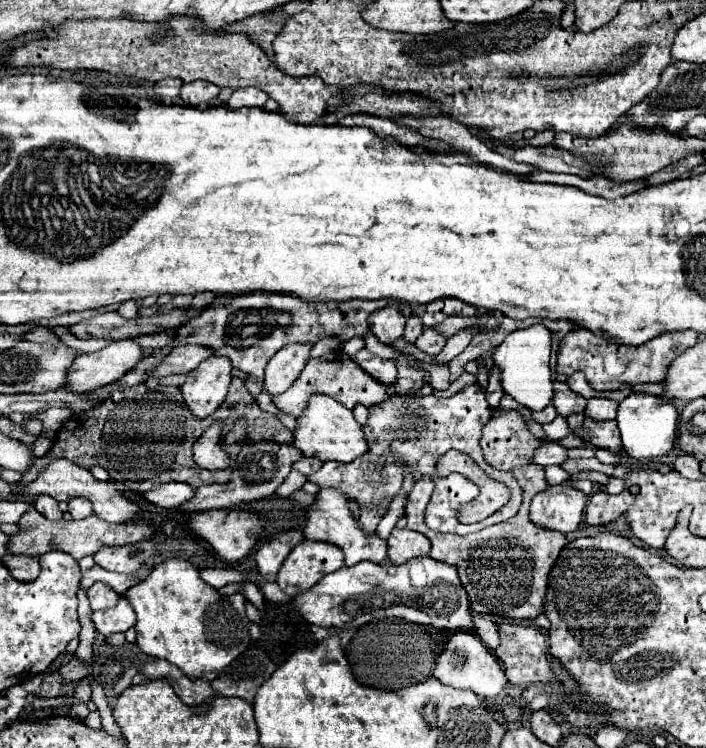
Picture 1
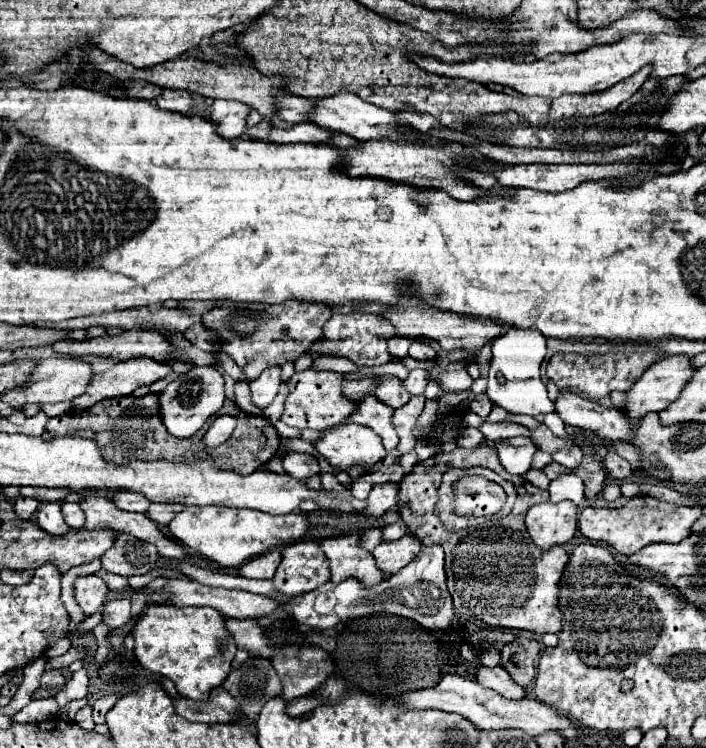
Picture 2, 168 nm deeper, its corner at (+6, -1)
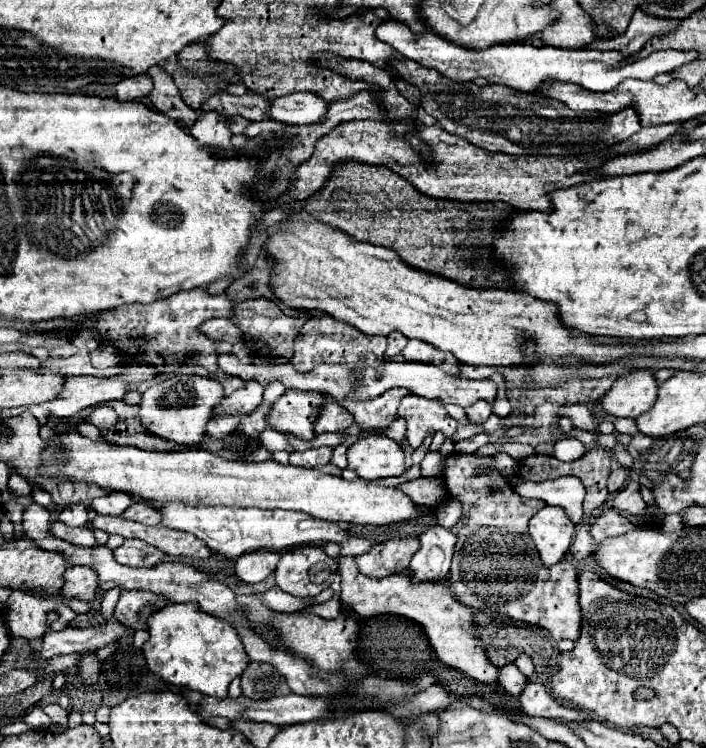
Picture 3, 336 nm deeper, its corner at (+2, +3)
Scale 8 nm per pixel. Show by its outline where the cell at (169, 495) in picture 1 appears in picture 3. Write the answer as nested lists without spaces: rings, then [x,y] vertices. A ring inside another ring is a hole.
[[[109,493],[109,495],[103,495],[99,499],[95,499],[91,503],[91,509],[99,511],[99,513],[105,513],[105,515],[123,515],[125,509],[129,505],[137,503],[137,499],[133,499],[133,495],[125,495],[125,493]]]

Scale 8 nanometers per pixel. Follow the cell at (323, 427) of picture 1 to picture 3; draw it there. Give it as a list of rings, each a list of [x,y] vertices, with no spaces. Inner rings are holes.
[[[367,435],[347,449],[347,469],[363,479],[393,477],[405,471],[405,455],[399,443],[385,435]]]

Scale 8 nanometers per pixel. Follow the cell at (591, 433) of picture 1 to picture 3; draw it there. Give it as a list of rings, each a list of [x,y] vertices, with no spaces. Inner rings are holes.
[[[617,467],[617,469],[613,469],[613,471],[611,471],[611,475],[609,475],[609,481],[607,481],[609,491],[613,493],[613,491],[619,491],[621,487],[625,487],[623,483],[627,481],[629,473],[631,473],[631,471],[629,471],[627,467]]]

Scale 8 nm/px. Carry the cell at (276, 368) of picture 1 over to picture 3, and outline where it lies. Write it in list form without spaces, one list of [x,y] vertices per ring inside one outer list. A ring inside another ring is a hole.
[[[255,379],[245,381],[241,389],[233,391],[231,395],[227,395],[221,401],[221,405],[215,409],[215,413],[221,413],[221,411],[225,411],[225,413],[239,413],[239,411],[251,413],[261,403],[263,391],[265,391],[265,387],[259,381],[255,381]]]

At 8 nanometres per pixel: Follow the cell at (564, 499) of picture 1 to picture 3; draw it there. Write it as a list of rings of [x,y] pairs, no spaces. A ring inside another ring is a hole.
[[[545,505],[529,521],[529,535],[541,555],[541,561],[551,567],[569,549],[575,537],[575,523],[567,517],[565,509]]]

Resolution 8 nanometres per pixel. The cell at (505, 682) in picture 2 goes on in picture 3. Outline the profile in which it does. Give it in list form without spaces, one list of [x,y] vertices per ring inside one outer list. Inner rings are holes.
[[[527,681],[517,699],[519,699],[521,709],[523,709],[525,715],[561,719],[561,721],[585,721],[585,719],[591,719],[587,713],[583,713],[579,709],[569,709],[569,707],[559,705],[541,683]]]

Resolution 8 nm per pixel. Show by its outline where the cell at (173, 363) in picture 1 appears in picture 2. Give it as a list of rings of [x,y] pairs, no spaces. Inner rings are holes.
[[[149,357],[121,361],[115,367],[107,369],[105,373],[95,375],[89,381],[85,393],[71,401],[71,407],[75,411],[85,411],[103,399],[131,395],[137,387],[151,385],[153,381],[163,379],[169,373],[173,373],[173,369],[169,365],[157,363]]]

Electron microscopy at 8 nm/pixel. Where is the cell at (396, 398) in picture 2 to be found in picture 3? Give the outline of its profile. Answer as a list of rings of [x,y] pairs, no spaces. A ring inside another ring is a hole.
[[[419,395],[403,397],[397,415],[407,419],[407,439],[411,449],[417,449],[429,431],[441,431],[447,439],[451,439],[457,431],[457,421],[447,415],[443,405],[421,399]]]

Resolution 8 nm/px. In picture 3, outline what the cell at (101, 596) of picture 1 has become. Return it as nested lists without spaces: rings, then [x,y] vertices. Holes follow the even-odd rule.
[[[69,567],[65,571],[65,585],[61,593],[69,599],[81,599],[93,603],[97,597],[97,571],[91,567]]]

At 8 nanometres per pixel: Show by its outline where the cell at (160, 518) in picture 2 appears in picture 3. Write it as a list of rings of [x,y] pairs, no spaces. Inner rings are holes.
[[[133,503],[125,513],[123,517],[127,519],[133,519],[133,521],[139,521],[139,523],[145,523],[145,525],[159,525],[161,523],[161,511],[149,503]]]

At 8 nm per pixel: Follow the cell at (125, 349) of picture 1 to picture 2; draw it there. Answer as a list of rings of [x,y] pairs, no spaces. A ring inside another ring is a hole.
[[[53,357],[53,359],[43,359],[39,361],[39,365],[33,369],[33,373],[29,375],[29,379],[19,385],[13,387],[9,391],[1,393],[1,399],[11,405],[13,409],[21,409],[27,403],[59,403],[59,401],[71,401],[77,395],[81,395],[81,391],[85,391],[85,383],[89,383],[91,379],[91,365],[85,361],[77,361],[71,357]]]

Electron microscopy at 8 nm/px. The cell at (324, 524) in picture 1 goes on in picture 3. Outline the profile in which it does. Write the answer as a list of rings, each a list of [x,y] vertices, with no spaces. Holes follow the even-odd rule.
[[[339,557],[337,565],[341,577],[341,599],[359,617],[375,617],[385,613],[407,617],[425,629],[439,661],[467,673],[477,681],[483,683],[497,681],[497,667],[487,659],[483,643],[475,637],[473,611],[461,605],[447,585],[443,583],[411,585],[411,579],[407,575],[389,575],[387,579],[373,579],[359,571],[355,557]]]

